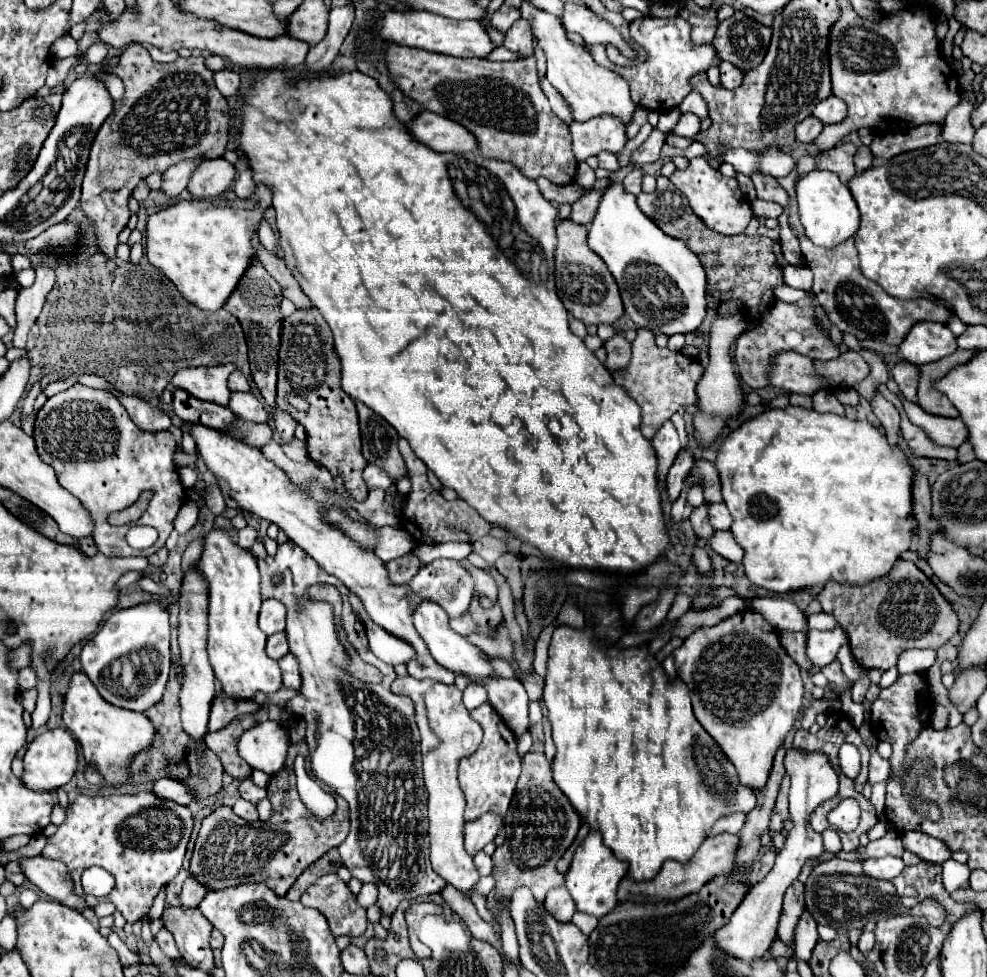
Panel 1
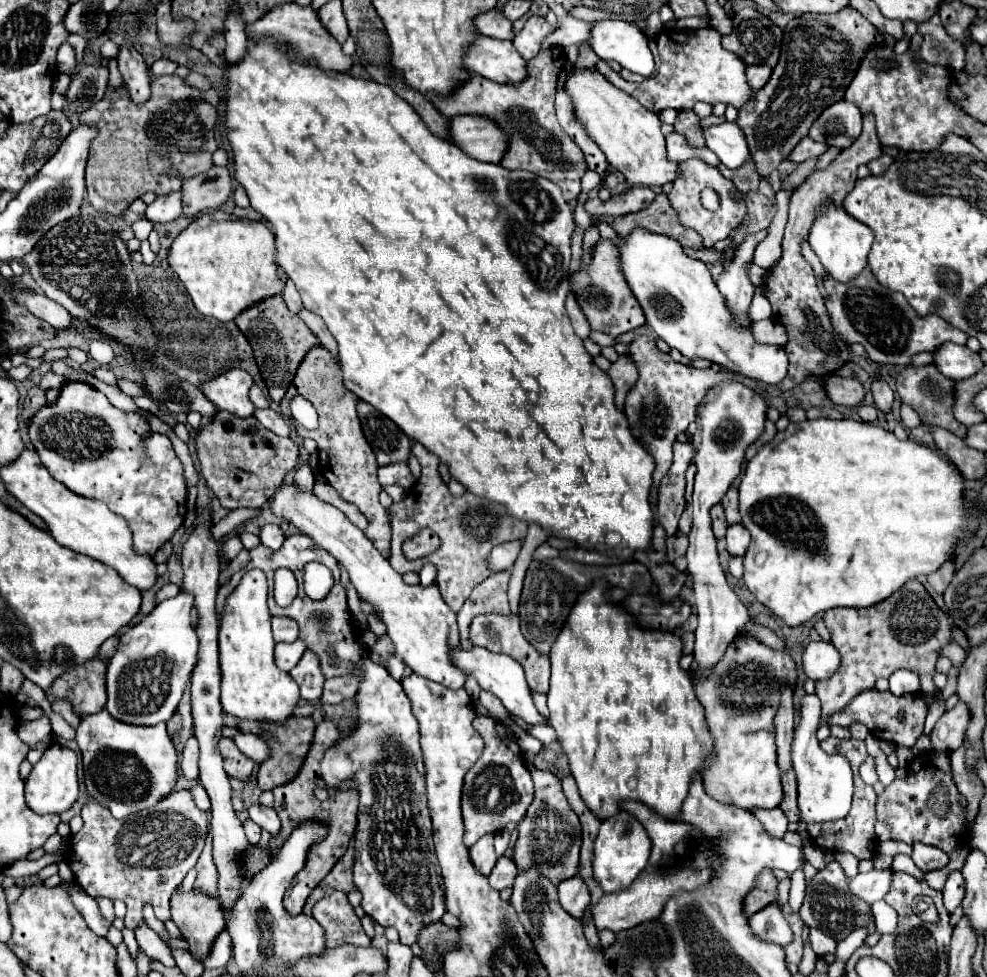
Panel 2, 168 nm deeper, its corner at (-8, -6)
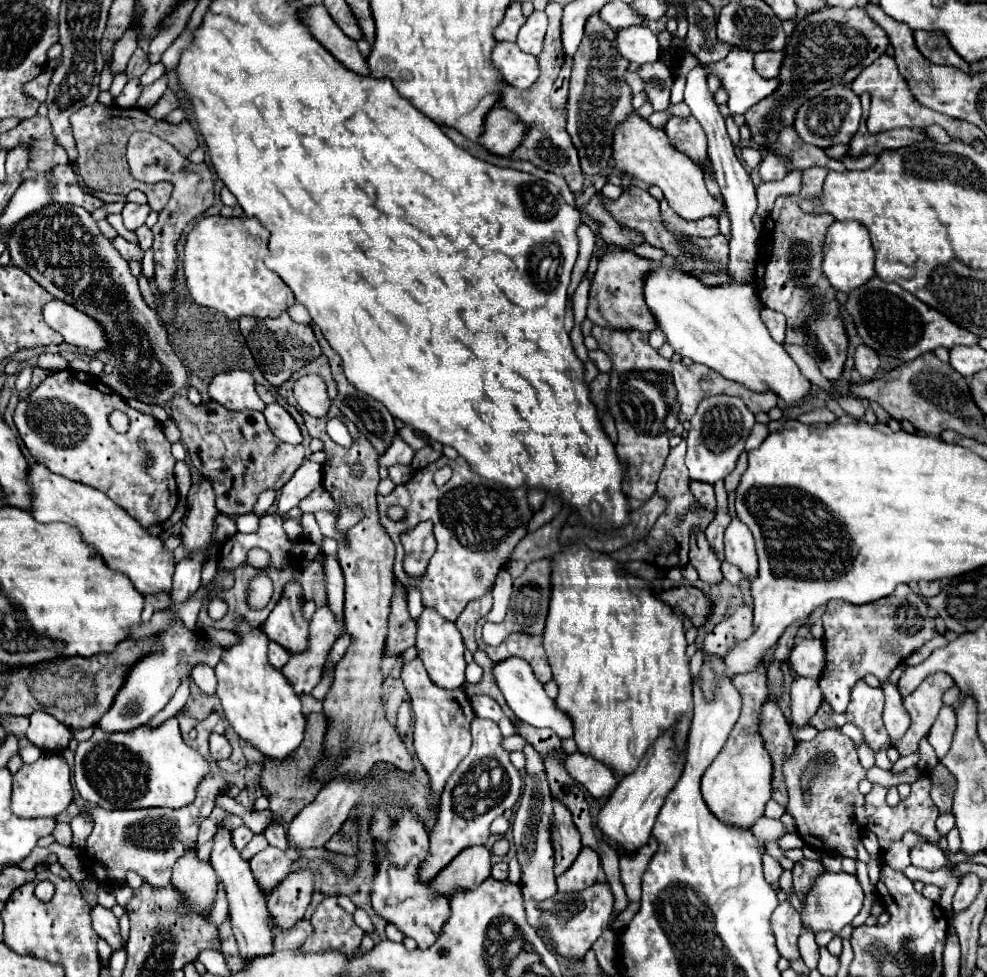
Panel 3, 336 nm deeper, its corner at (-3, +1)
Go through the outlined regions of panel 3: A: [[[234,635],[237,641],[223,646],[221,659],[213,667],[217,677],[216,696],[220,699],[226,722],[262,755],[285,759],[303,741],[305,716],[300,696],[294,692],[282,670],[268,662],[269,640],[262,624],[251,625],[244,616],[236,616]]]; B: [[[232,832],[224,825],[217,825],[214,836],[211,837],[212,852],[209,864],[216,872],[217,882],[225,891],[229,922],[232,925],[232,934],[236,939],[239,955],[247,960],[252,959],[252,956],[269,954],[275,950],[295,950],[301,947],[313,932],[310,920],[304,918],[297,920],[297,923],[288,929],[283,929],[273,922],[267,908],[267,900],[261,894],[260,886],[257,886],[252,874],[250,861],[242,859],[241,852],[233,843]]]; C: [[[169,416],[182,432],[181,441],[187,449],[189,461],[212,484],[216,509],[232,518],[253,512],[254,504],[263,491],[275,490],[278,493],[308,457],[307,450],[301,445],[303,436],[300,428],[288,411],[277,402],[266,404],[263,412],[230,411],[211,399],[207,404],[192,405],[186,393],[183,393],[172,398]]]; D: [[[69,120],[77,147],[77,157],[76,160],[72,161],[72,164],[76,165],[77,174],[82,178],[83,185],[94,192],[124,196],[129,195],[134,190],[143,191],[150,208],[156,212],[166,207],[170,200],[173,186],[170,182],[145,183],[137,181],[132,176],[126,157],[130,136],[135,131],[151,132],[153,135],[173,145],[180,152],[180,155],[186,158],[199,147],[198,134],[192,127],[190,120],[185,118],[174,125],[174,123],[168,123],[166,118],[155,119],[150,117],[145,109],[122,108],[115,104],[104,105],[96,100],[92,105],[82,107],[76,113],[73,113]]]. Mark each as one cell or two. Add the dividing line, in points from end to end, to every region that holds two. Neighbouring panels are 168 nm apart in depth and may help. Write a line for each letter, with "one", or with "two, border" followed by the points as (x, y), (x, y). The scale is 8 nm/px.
A: one
B: two, border (271, 918), (268, 922), (268, 930), (270, 932), (271, 946), (274, 950)
C: two, border (263, 412), (262, 414), (267, 426), (277, 437), (288, 442), (300, 444)
D: one

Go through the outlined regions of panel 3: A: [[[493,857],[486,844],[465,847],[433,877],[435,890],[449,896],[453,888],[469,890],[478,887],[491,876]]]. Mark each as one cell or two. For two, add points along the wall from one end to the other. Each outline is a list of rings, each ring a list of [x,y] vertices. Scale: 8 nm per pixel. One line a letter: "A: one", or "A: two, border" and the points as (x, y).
A: one

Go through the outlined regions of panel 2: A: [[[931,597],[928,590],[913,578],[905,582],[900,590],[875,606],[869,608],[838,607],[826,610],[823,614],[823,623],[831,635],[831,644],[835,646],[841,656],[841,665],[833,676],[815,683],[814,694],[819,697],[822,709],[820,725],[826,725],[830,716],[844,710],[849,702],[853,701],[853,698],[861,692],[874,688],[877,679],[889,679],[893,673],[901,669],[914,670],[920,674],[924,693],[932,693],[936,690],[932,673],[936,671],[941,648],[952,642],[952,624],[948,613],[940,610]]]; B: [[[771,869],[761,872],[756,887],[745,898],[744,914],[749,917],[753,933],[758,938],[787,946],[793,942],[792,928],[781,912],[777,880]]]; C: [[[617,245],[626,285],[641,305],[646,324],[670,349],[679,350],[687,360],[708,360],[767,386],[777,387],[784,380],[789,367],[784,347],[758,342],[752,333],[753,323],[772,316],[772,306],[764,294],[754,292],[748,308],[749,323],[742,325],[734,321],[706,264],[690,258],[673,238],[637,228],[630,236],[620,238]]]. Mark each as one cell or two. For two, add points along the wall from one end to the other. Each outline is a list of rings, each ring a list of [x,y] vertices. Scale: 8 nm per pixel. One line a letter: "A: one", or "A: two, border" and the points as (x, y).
A: one
B: two, border (780, 909), (774, 904), (766, 905), (749, 917)
C: one

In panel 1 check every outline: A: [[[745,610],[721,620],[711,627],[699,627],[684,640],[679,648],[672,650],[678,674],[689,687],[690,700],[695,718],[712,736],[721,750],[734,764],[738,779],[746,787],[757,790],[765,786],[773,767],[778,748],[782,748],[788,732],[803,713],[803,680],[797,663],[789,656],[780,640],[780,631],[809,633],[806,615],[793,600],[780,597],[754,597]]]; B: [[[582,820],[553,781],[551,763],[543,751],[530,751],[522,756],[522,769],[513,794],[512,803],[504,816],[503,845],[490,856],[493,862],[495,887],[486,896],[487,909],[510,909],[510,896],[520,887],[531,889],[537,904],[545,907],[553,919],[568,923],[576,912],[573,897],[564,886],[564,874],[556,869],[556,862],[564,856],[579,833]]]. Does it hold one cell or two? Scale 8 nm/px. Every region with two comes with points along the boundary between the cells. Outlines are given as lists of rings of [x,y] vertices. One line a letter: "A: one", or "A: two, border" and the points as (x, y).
A: two, border (747, 607), (758, 611), (779, 631)
B: two, border (563, 886), (553, 887), (544, 897), (542, 904)

